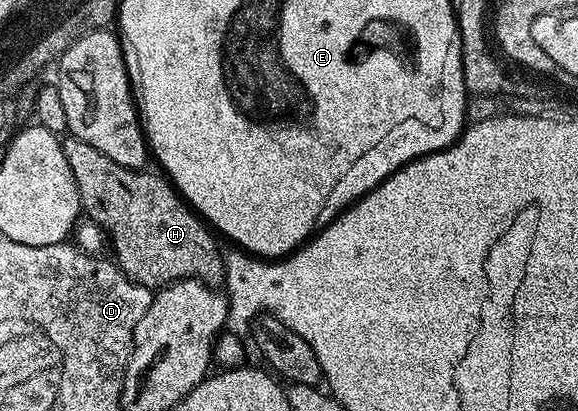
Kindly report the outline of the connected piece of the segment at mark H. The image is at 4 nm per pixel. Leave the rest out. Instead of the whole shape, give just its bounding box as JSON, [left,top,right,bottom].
[62,137,224,289]

